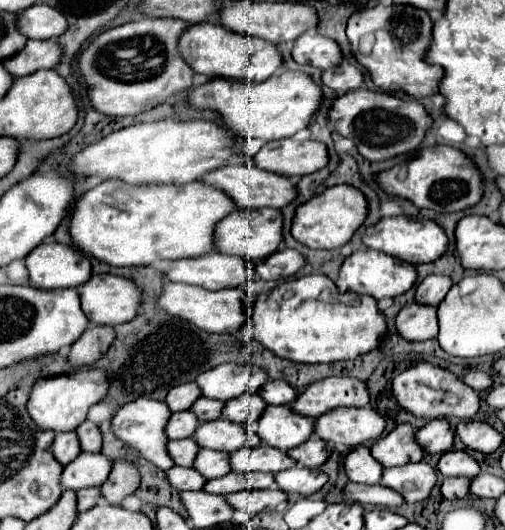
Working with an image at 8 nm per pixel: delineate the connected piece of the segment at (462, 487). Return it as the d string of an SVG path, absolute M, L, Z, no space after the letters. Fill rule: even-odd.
M446 478L440 486L440 494L444 500L460 500L468 496L468 478Z

